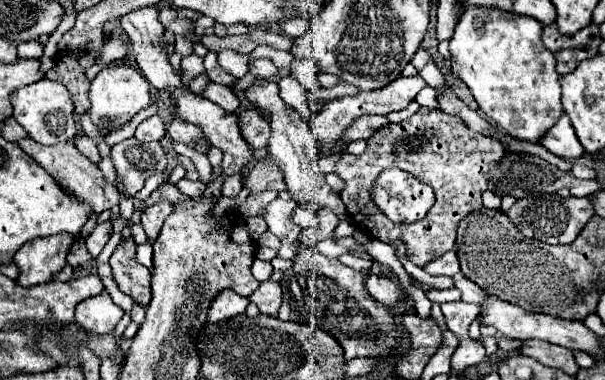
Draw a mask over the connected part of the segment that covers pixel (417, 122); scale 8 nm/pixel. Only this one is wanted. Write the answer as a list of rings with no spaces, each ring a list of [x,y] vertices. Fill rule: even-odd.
[[[419,107],[419,111],[415,115],[411,115],[409,119],[405,119],[405,121],[401,121],[397,125],[389,123],[389,125],[377,129],[367,139],[365,153],[361,153],[361,155],[343,153],[341,159],[335,165],[337,167],[335,173],[345,181],[345,189],[341,191],[341,199],[343,199],[345,207],[347,207],[351,223],[357,229],[361,229],[361,231],[369,233],[371,237],[375,237],[379,241],[385,241],[385,243],[391,243],[395,239],[405,241],[405,245],[407,245],[407,257],[415,265],[423,267],[427,261],[431,261],[435,257],[441,257],[443,253],[447,253],[447,251],[451,251],[455,247],[455,231],[457,231],[459,221],[467,213],[479,211],[483,207],[481,193],[487,189],[487,171],[491,169],[491,165],[495,165],[503,157],[503,153],[505,153],[505,149],[503,149],[503,145],[495,137],[485,137],[485,135],[479,135],[479,133],[471,131],[467,125],[463,125],[463,121],[459,117],[447,115],[441,109]],[[389,167],[399,167],[399,169],[405,169],[409,173],[415,173],[427,185],[433,187],[437,199],[435,199],[433,209],[425,215],[425,219],[408,224],[396,223],[398,225],[409,225],[409,227],[398,227],[395,225],[395,222],[389,221],[379,209],[375,209],[373,201],[369,199],[369,193],[371,193],[371,187],[373,187],[373,181],[375,181],[377,173],[381,173],[381,169],[389,169]]]

